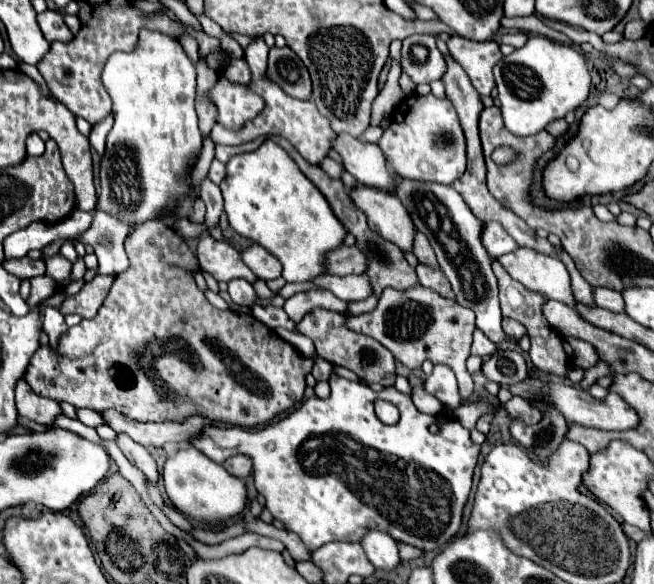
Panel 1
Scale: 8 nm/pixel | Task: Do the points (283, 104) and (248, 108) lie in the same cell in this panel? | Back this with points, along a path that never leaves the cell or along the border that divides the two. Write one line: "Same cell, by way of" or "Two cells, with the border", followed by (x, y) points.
Two cells, with the border (217, 123), (224, 128), (236, 131), (245, 127), (246, 122), (253, 120), (262, 112), (265, 108), (265, 100), (259, 94), (256, 94), (249, 85)

